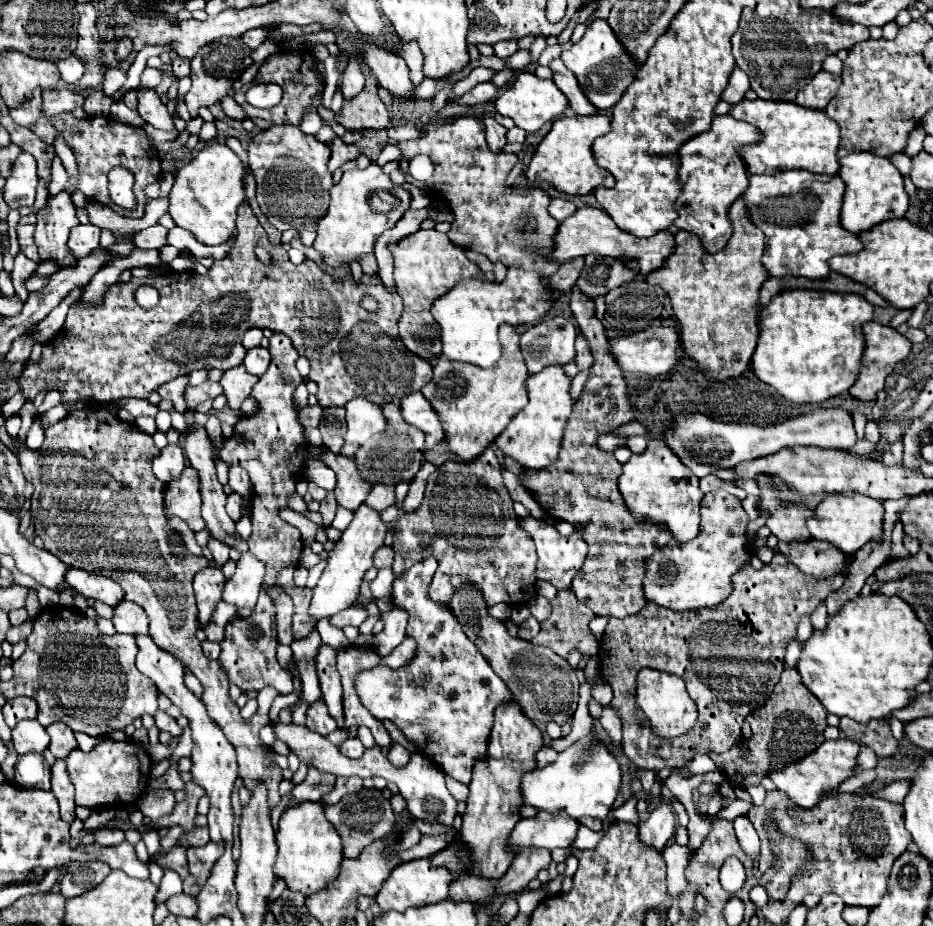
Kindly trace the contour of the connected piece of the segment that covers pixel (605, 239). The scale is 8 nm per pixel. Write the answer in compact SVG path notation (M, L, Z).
M580 207L574 215L560 221L560 227L556 233L554 259L560 263L566 263L574 257L584 257L586 253L600 253L600 255L610 255L610 257L622 259L628 269L636 271L640 277L646 277L666 263L668 255L672 255L672 251L674 251L674 245L676 245L674 235L670 231L660 231L654 237L640 239L640 237L634 237L634 235L622 231L610 219L610 215L606 211L596 209L596 207Z

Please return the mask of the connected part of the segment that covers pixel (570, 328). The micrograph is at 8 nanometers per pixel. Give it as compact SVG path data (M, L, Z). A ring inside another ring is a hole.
M564 317L544 319L542 323L530 327L520 339L520 349L524 351L528 371L534 375L548 365L570 363L576 355L576 337L576 327Z

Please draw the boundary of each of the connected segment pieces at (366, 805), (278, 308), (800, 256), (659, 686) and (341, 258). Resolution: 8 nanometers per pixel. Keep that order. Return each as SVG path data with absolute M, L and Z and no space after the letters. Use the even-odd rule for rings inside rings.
M368 791L368 795L358 795L358 793L348 795L348 797L340 799L336 805L326 807L326 817L342 835L344 857L360 855L360 851L366 845L390 835L390 831L394 829L394 823L396 823L396 815L390 807L390 801L384 799L380 791Z
M246 201L238 208L236 227L238 235L233 248L224 259L214 261L206 275L184 271L160 275L156 279L132 277L128 283L114 283L108 289L102 305L82 307L80 303L74 303L68 311L62 333L44 345L42 361L26 363L20 377L20 387L26 399L34 401L36 393L44 387L62 389L62 403L66 403L70 409L82 409L82 405L78 405L82 397L92 397L98 405L124 397L146 399L160 385L188 375L194 369L232 369L240 365L246 355L242 337L252 327L272 329L274 333L284 333L292 339L298 353L312 363L308 379L318 383L316 397L324 407L344 407L350 399L360 395L378 405L392 401L398 403L402 397L420 391L432 379L430 361L420 359L412 351L406 351L398 335L402 299L396 293L388 293L378 277L368 277L368 281L376 281L374 285L364 281L354 283L352 277L346 279L344 285L344 281L330 277L310 259L306 259L302 265L292 265L286 251L282 253L280 249L280 255L274 255L274 247L266 231ZM257 246L272 251L270 265L264 265L260 259L256 259L254 249ZM144 283L156 287L160 293L160 303L152 309L140 309L134 301L134 291ZM314 291L332 295L332 303L312 303ZM362 295L372 295L378 299L380 307L376 313L368 313L360 307Z
M784 171L778 175L750 175L750 185L744 191L744 199L748 203L752 221L766 235L766 249L764 249L762 263L772 277L794 275L794 277L808 277L808 279L824 279L830 275L830 267L828 267L830 257L856 253L860 251L860 247L864 247L858 235L844 229L840 223L844 191L846 191L846 185L838 175L834 177L812 175L810 171Z
M648 667L644 671L638 671L636 705L644 711L646 719L650 721L652 733L660 739L670 739L670 737L682 735L696 725L698 707L694 703L694 699L688 695L684 681L676 675L668 675L664 671L656 671L656 669L648 669Z
M378 165L344 171L340 183L330 189L330 207L318 223L316 241L312 247L330 267L350 265L352 261L358 261L360 255L374 251L380 233L394 227L394 223L408 209L408 203L410 193L404 187L392 185L390 177L384 175Z

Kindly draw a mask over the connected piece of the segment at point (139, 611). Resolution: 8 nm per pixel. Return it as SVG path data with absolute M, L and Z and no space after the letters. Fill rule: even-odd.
M124 601L120 603L120 607L114 607L112 623L118 633L148 633L148 617L144 609L132 601Z

